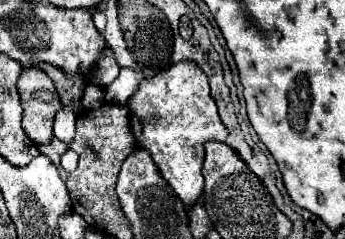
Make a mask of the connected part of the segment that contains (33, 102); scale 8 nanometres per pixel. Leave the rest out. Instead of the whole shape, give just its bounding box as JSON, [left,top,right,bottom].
[17,67,61,145]

